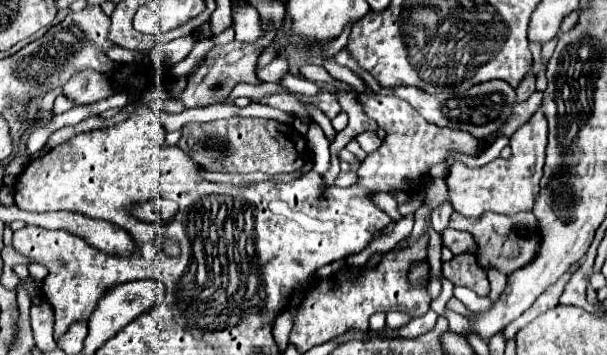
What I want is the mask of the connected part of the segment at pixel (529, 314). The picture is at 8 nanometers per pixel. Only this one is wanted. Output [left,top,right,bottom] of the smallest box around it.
[503,274,571,338]

